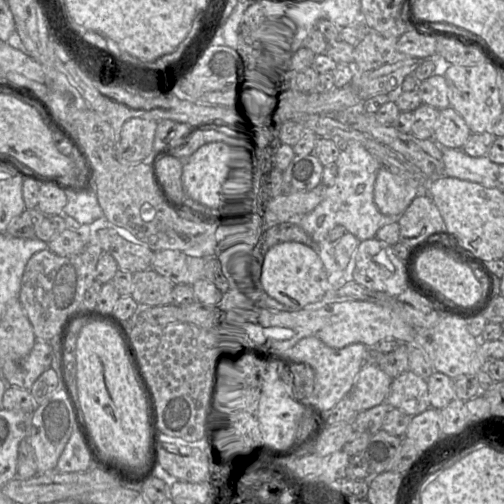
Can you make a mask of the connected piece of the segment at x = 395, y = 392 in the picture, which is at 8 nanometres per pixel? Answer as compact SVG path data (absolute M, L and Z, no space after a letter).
M407 370L392 379L386 402L393 408L415 416L430 407L427 380Z

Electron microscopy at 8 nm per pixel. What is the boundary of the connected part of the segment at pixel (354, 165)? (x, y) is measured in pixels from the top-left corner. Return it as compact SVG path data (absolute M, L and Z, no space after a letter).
M341 143L341 152L335 161L337 176L334 183L324 189L322 201L310 212L292 220L282 222L296 223L317 244L326 239L335 226L343 226L359 241L375 238L377 231L396 221L397 217L381 213L373 200L374 184L381 168L379 161L360 143Z

